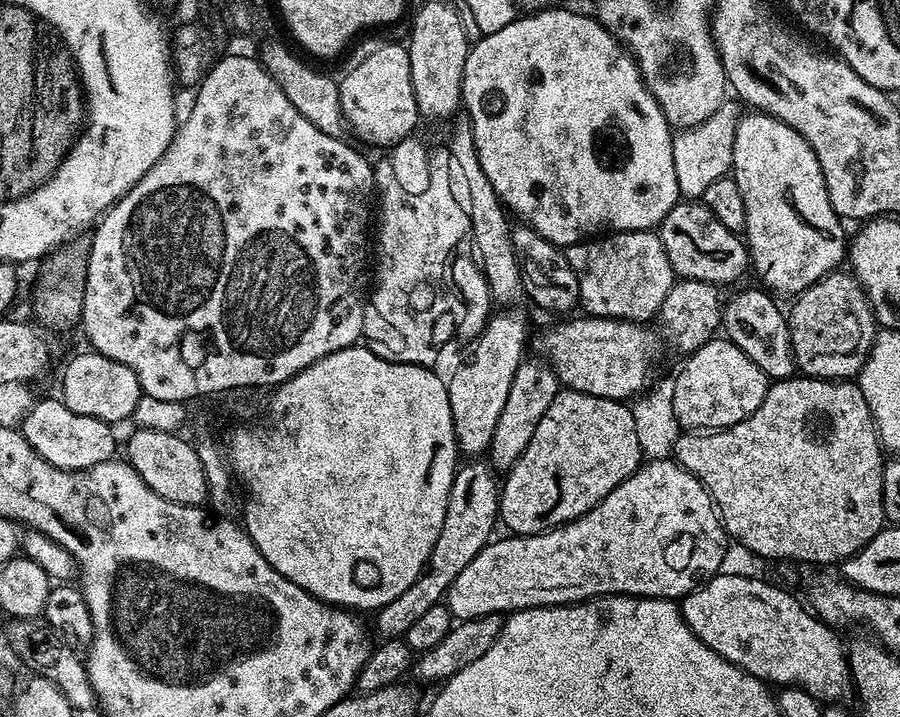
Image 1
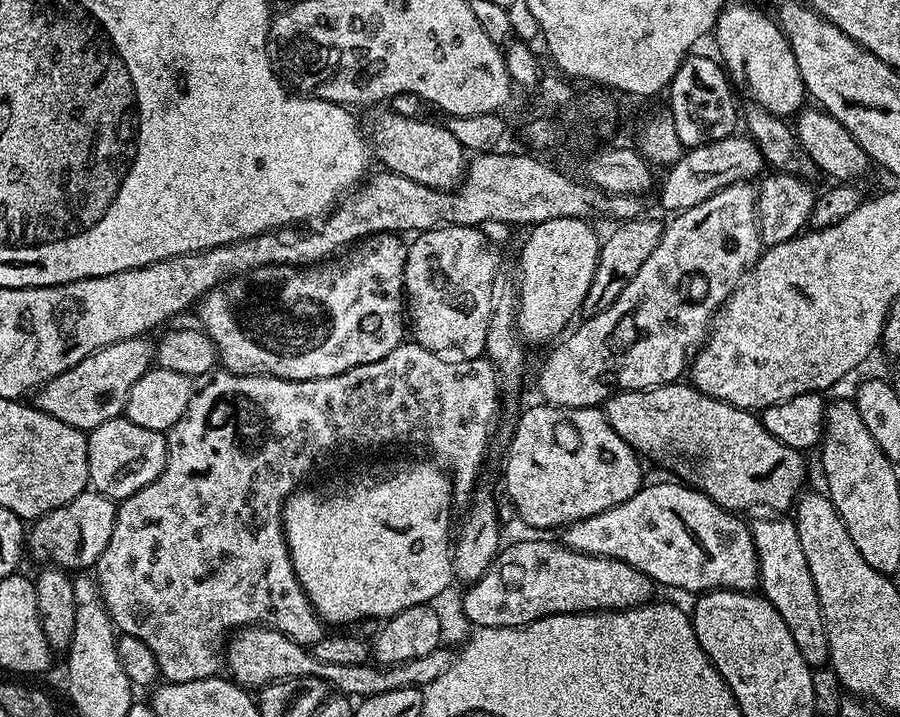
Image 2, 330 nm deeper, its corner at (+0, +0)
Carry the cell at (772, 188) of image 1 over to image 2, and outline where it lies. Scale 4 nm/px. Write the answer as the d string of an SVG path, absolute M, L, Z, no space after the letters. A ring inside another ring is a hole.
M725 3L714 29L716 48L733 85L739 86L744 80L756 106L772 115L792 118L801 111L806 100L802 74L779 23L769 13L768 16L752 4Z

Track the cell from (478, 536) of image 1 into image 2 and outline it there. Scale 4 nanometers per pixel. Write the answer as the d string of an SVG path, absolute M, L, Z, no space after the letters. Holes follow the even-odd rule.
M752 182L731 184L706 198L706 202L698 202L698 206L673 215L669 219L672 221L664 224L664 233L658 246L654 246L654 254L642 262L638 274L630 278L630 286L618 294L614 306L602 310L602 314L587 317L583 321L585 324L577 323L555 345L557 348L540 368L540 392L544 395L541 397L558 408L595 408L621 390L629 392L675 385L679 381L676 379L683 372L685 375L692 357L707 341L712 317L760 259L757 191L757 185Z

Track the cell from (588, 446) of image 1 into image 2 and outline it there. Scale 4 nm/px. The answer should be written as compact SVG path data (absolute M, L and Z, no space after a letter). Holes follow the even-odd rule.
M547 402L539 403L521 414L504 460L504 488L517 514L532 528L563 529L634 498L646 480L640 469L641 457L613 430L599 407L558 408Z

